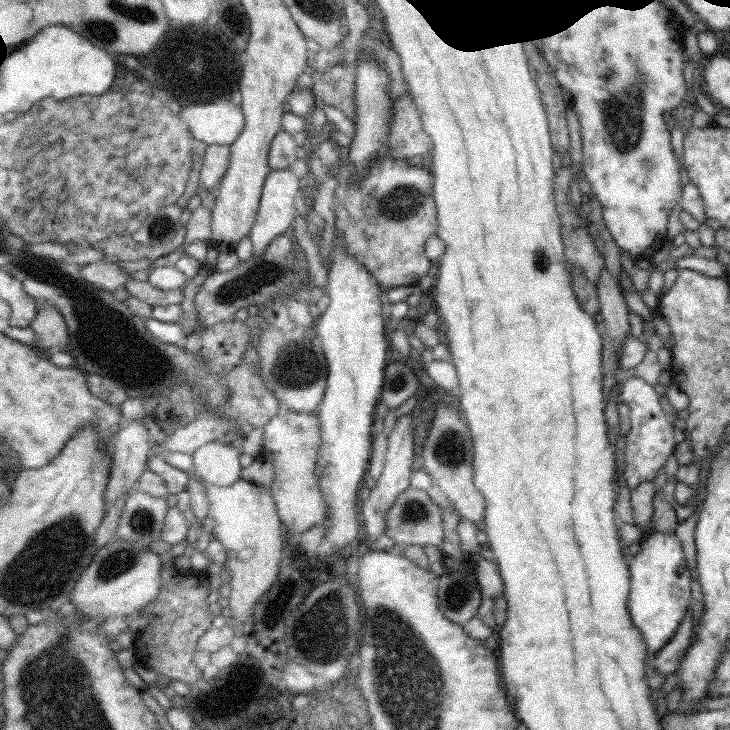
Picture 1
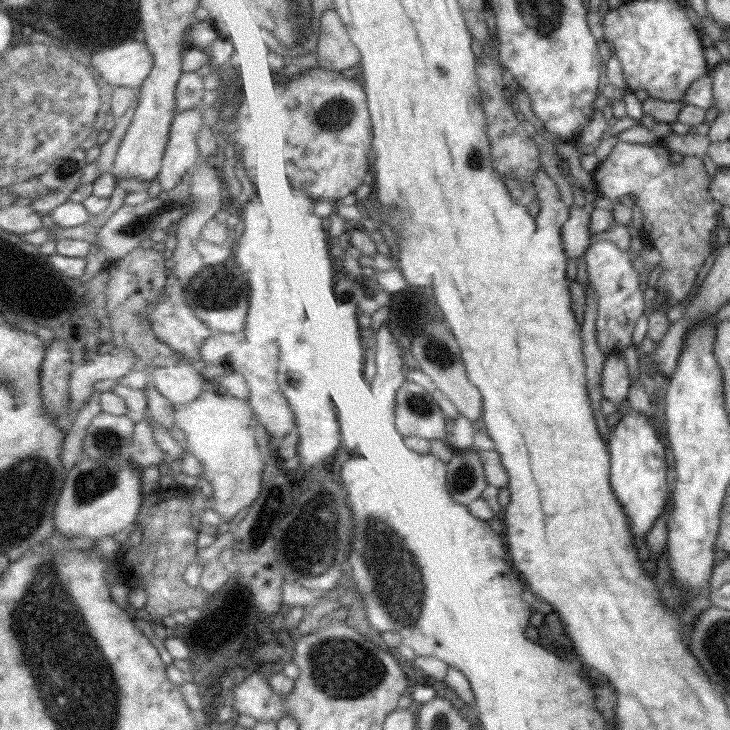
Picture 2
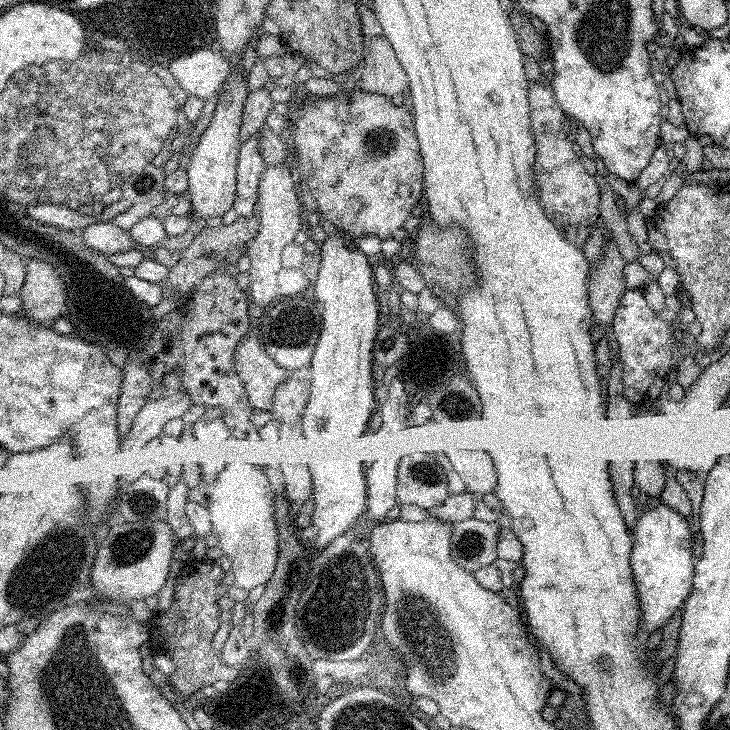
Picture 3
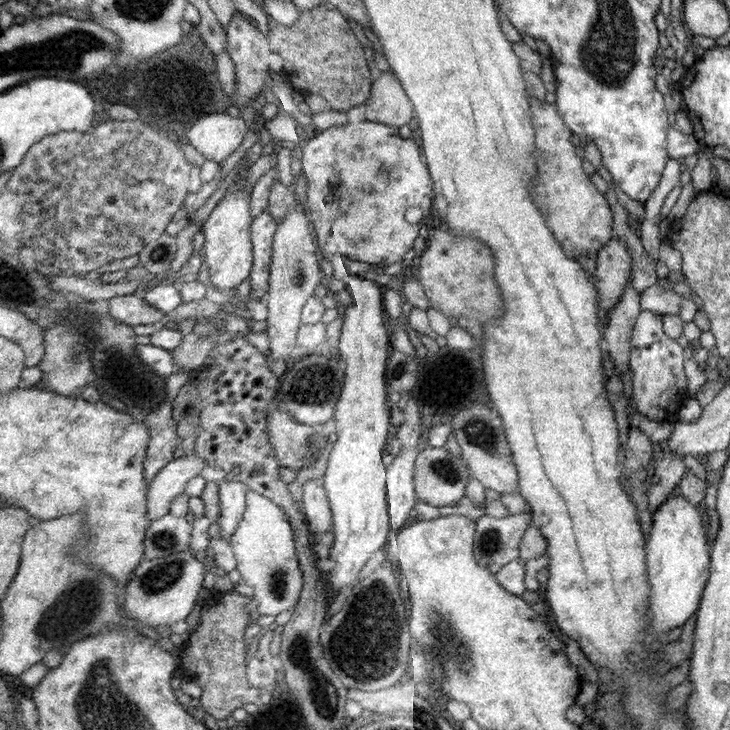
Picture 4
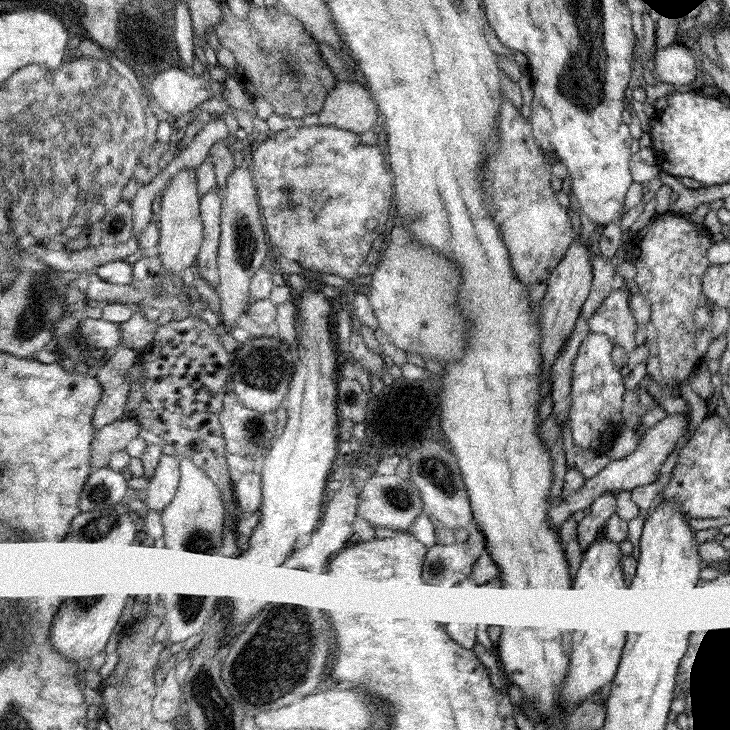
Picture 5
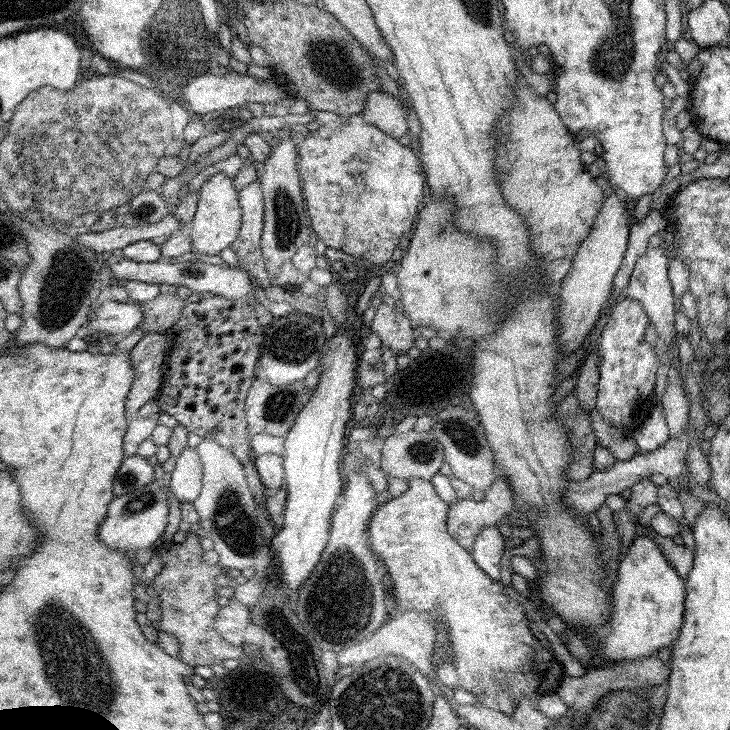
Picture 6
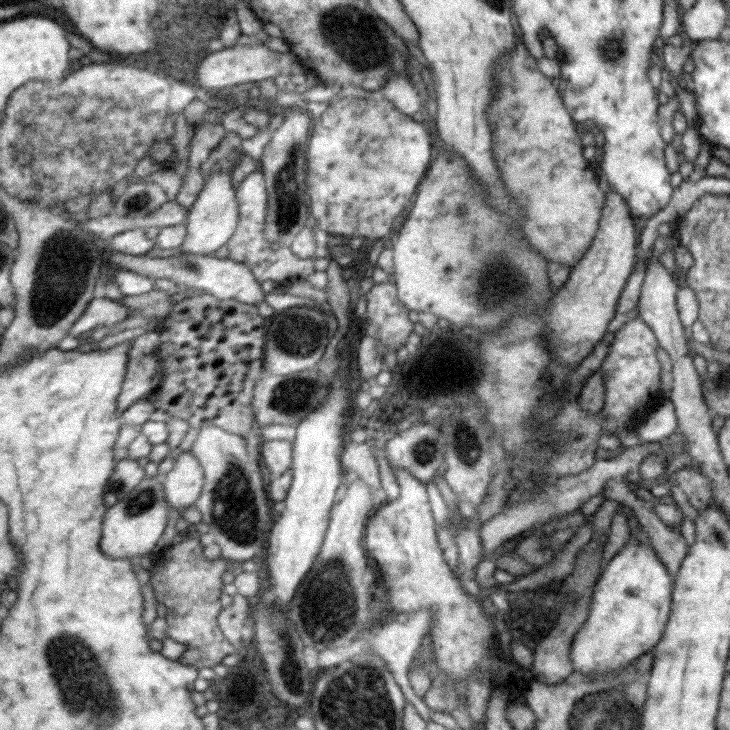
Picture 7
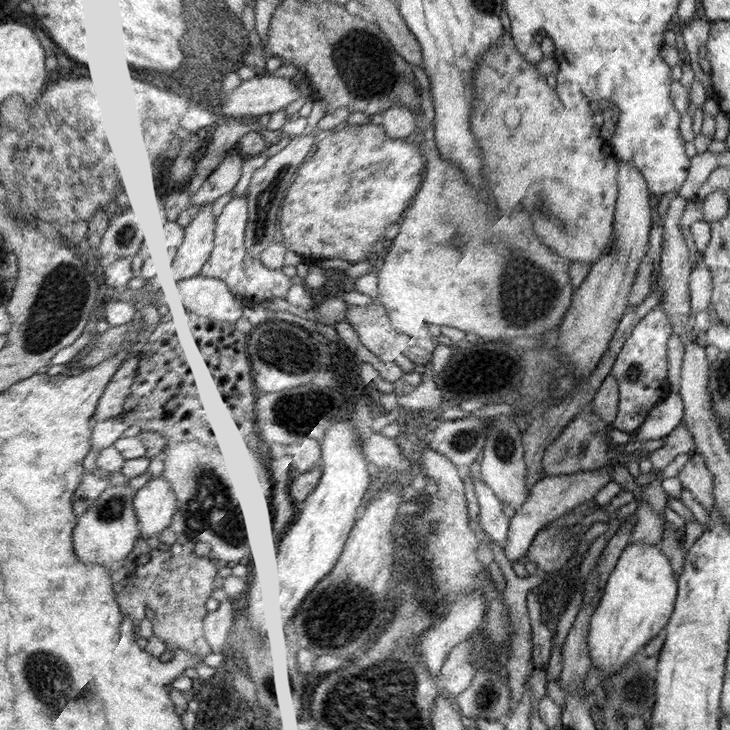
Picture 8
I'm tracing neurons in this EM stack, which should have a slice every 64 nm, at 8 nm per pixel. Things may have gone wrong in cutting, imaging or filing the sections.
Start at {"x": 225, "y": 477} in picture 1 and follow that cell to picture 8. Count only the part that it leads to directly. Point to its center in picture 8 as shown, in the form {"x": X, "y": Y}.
{"x": 157, "y": 505}

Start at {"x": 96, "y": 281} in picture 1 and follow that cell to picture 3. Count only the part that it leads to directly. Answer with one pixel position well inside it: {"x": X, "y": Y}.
{"x": 108, "y": 238}

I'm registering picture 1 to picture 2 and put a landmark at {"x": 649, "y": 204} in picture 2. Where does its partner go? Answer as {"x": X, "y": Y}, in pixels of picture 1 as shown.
{"x": 687, "y": 346}

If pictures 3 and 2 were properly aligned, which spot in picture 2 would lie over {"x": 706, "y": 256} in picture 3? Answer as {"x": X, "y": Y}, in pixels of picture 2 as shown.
{"x": 675, "y": 198}

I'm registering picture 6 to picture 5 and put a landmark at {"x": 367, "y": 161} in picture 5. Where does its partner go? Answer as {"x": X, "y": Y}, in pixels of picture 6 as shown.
{"x": 403, "y": 162}

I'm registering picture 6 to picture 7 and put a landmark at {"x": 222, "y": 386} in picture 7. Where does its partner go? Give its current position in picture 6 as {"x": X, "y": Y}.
{"x": 218, "y": 393}

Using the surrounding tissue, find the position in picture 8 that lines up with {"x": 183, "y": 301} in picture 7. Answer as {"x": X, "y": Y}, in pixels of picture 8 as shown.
{"x": 164, "y": 324}

